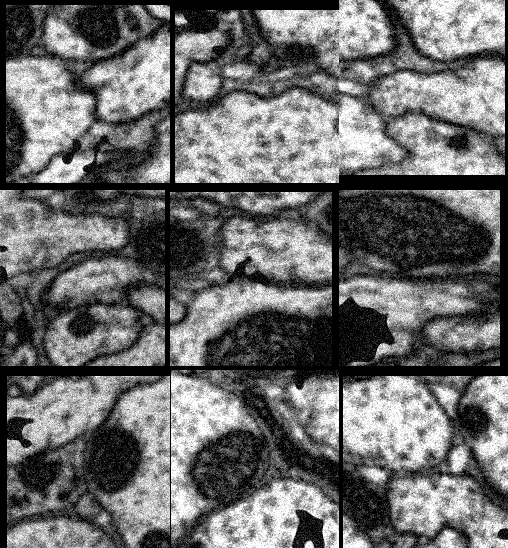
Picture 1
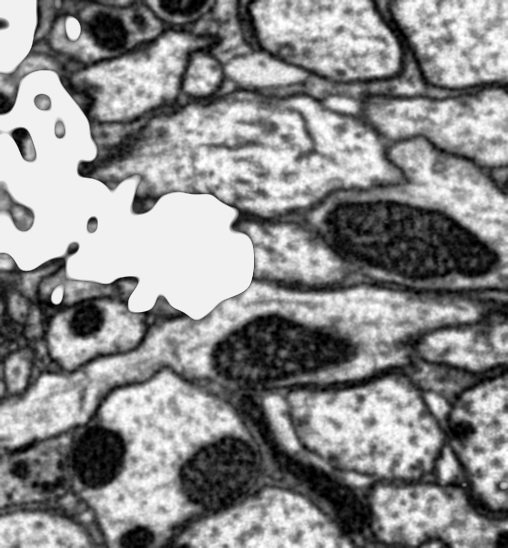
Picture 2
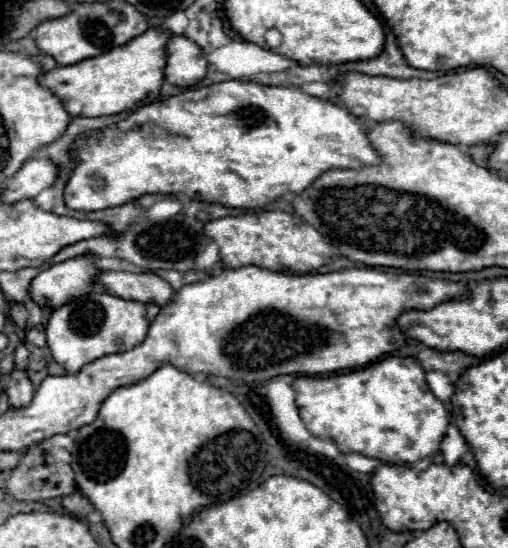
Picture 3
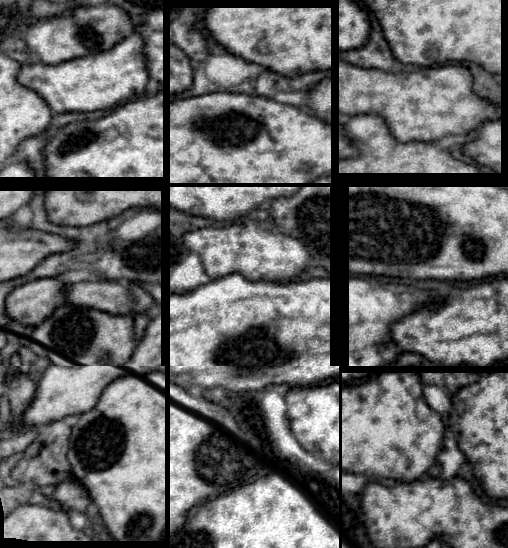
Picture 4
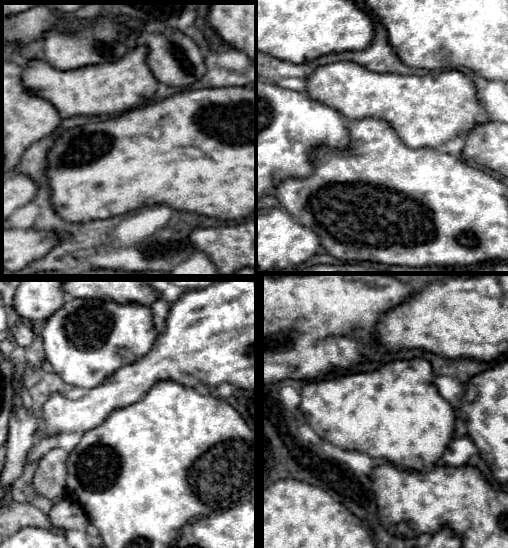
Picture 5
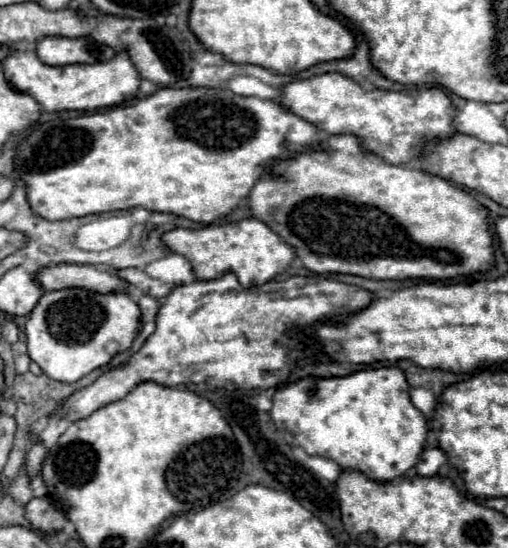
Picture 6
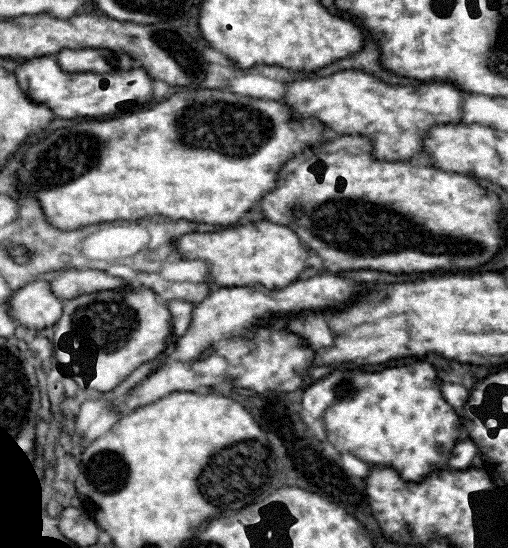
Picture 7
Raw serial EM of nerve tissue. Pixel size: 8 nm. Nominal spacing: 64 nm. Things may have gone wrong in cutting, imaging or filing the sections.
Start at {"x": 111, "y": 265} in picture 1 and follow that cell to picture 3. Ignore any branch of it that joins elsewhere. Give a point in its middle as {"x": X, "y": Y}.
{"x": 50, "y": 289}

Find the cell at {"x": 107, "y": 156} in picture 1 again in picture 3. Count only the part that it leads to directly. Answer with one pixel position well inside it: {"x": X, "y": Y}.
{"x": 38, "y": 174}

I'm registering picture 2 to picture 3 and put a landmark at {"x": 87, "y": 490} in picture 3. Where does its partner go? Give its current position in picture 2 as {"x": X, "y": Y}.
{"x": 79, "y": 493}

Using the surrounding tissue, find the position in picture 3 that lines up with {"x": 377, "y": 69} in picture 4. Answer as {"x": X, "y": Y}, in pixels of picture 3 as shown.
{"x": 386, "y": 76}

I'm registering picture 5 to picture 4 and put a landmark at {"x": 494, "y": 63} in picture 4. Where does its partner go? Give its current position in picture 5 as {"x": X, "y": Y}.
{"x": 506, "y": 66}

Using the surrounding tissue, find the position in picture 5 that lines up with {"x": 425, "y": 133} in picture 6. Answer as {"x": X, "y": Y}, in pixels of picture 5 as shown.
{"x": 438, "y": 117}

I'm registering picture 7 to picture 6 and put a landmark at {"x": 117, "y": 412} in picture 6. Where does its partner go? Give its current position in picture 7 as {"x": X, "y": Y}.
{"x": 148, "y": 417}

